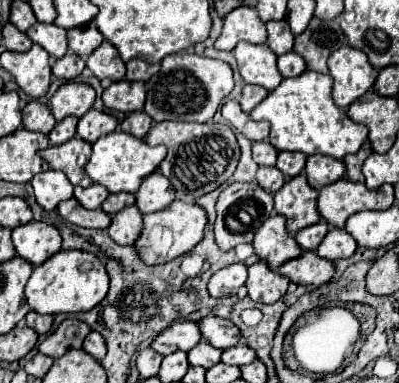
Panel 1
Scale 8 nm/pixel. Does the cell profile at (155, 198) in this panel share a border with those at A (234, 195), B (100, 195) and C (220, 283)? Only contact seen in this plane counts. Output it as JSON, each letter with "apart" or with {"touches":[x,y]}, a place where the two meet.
{"A":"apart","B":"apart","C":"apart"}

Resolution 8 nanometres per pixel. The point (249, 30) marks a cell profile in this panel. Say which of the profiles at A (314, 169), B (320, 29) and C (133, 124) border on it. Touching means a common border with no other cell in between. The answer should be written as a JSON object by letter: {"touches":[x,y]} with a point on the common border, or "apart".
{"A":"apart","B":"apart","C":"apart"}

